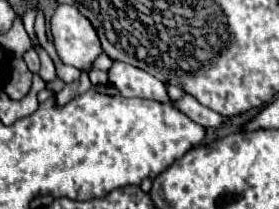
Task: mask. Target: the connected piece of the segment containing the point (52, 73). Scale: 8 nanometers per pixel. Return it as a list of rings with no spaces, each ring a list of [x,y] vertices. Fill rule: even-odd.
[[[38,47],[36,51],[38,51],[38,55],[40,55],[40,77],[42,77],[44,81],[56,79],[56,69],[54,69],[54,63],[52,63],[52,59],[48,57],[48,53],[46,53],[42,47]]]

